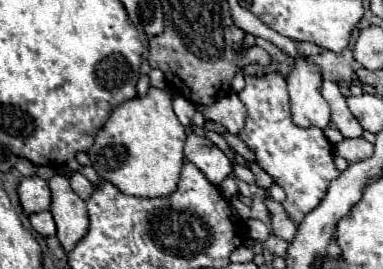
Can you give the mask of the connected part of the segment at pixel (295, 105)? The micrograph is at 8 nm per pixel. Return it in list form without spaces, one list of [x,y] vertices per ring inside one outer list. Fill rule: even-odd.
[[[297,61],[287,77],[293,123],[307,127],[327,127],[331,123],[331,107],[319,93],[319,69],[307,61]]]

